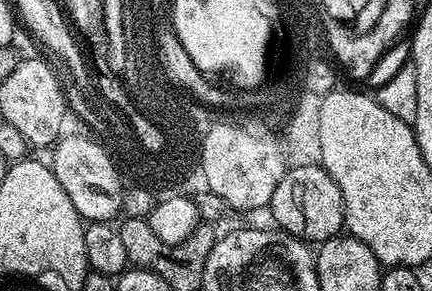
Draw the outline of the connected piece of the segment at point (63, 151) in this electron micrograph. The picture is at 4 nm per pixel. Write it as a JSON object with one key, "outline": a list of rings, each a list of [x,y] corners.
{"outline":[[[85,134],[86,136],[68,135],[61,135],[51,149],[51,170],[58,178],[58,182],[62,182],[62,190],[66,190],[70,202],[74,202],[74,210],[78,210],[81,220],[111,221],[112,215],[120,212],[120,203],[124,197],[125,185],[120,184],[121,170],[99,139],[91,140],[92,136],[88,134]]]}

